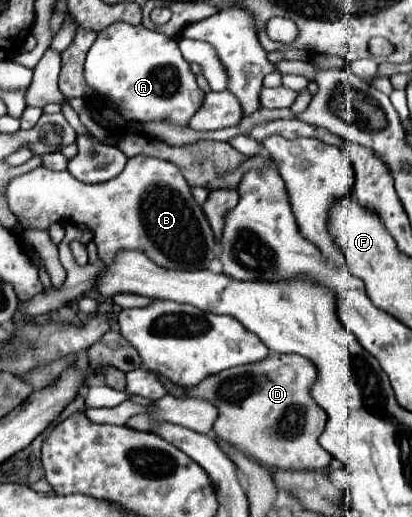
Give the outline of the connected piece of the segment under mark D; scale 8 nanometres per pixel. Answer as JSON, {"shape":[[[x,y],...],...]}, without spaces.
{"shape":[[[271,354],[261,362],[229,368],[225,372],[219,372],[217,376],[207,376],[201,384],[197,384],[195,388],[189,388],[187,396],[211,400],[211,404],[219,410],[219,416],[211,428],[211,434],[235,446],[237,450],[245,452],[261,466],[267,466],[273,470],[323,470],[329,466],[331,454],[325,452],[317,442],[317,438],[321,436],[327,424],[327,414],[311,398],[309,390],[315,378],[317,378],[315,364],[305,360],[303,356]]]}

